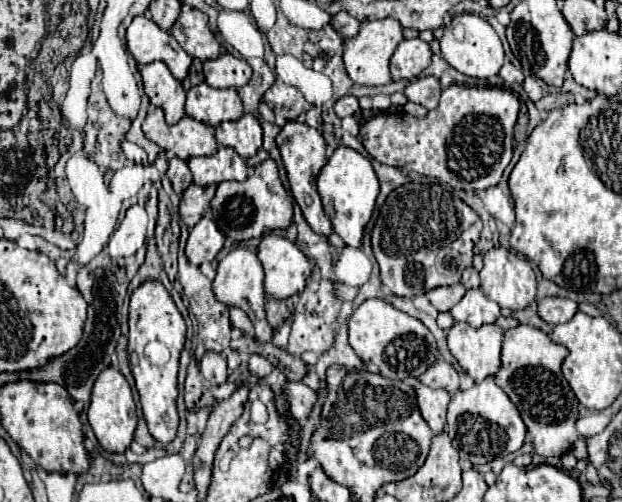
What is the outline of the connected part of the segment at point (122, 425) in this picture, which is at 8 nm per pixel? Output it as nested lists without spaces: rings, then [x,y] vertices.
[[[104,368],[100,372],[100,376],[92,388],[92,398],[90,398],[90,406],[88,406],[88,420],[90,420],[90,426],[104,450],[124,452],[126,448],[130,448],[130,442],[132,442],[134,430],[136,430],[136,404],[132,398],[130,384],[120,370]]]

